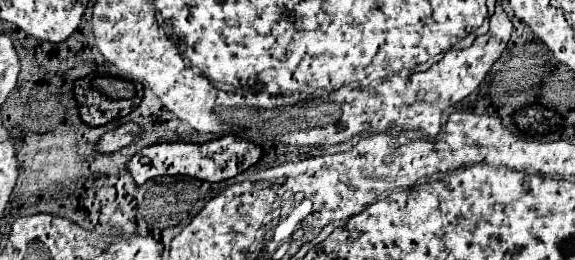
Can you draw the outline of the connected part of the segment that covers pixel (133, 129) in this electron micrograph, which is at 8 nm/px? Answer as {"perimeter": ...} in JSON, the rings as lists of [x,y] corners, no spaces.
{"perimeter":[[[124,123],[124,125],[104,133],[96,141],[96,149],[98,149],[98,153],[114,153],[120,147],[128,145],[134,139],[134,133],[138,133],[138,127],[134,123]]]}

